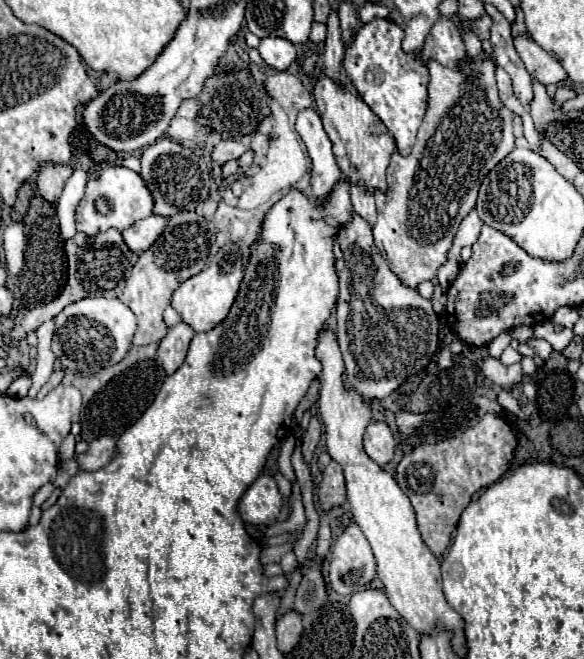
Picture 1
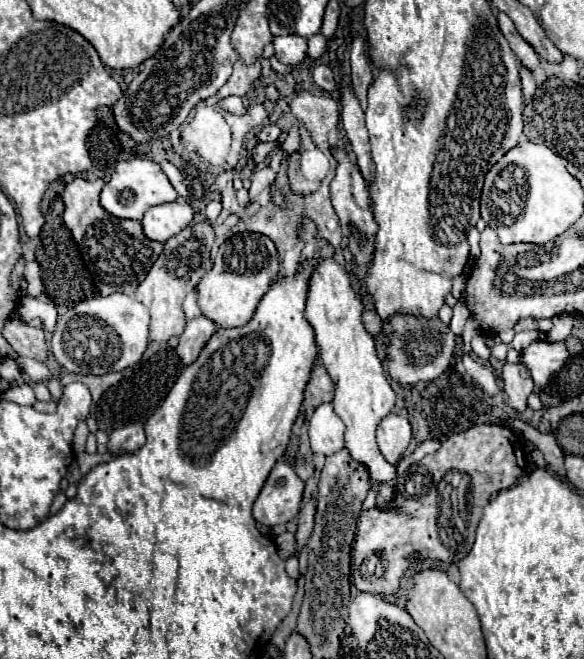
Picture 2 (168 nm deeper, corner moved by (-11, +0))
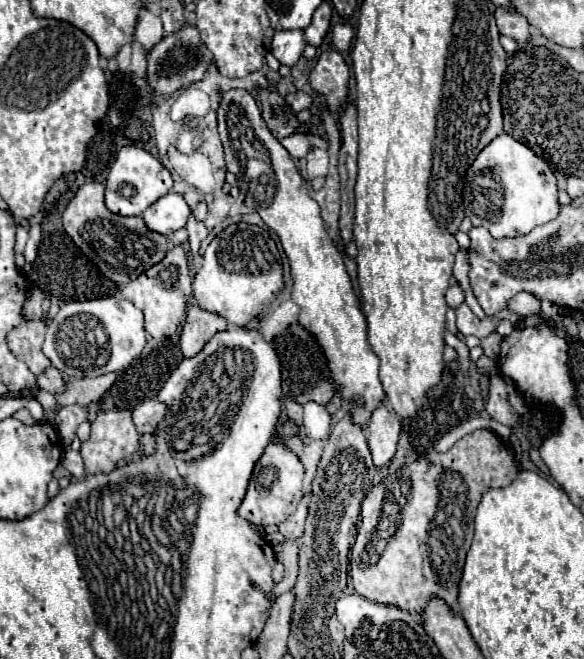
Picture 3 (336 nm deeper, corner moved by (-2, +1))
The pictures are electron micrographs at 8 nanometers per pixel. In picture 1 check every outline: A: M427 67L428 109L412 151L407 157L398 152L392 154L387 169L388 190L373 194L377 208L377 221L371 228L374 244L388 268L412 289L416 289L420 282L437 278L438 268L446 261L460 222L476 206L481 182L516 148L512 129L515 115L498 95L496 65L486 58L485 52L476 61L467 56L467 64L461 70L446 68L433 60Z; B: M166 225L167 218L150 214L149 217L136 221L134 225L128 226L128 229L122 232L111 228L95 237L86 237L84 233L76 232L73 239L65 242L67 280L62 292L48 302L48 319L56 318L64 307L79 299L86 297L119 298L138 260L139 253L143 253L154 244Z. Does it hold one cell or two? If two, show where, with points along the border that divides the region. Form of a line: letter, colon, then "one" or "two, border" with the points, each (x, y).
A: one
B: two, border (121, 232), (121, 237), (125, 244), (138, 254)

